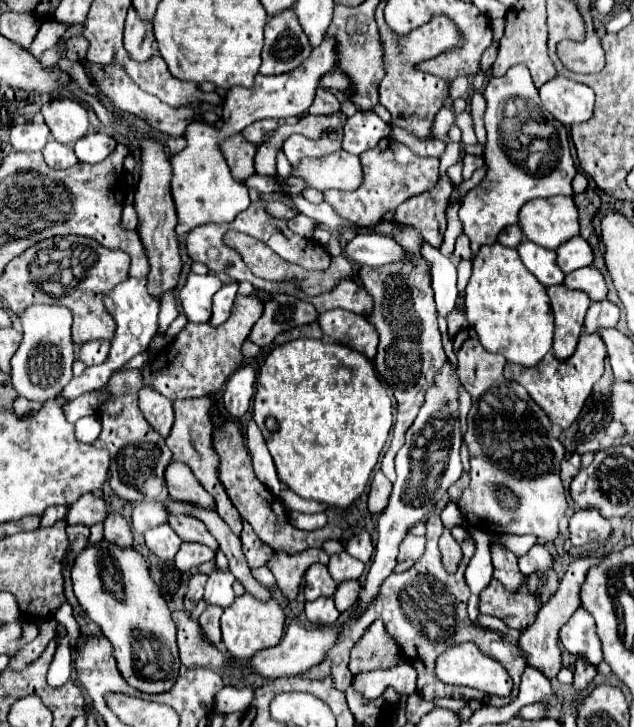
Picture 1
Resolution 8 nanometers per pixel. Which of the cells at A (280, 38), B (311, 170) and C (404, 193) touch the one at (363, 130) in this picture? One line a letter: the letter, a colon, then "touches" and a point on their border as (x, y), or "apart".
A: apart
B: touches (349, 152)
C: touches (373, 147)

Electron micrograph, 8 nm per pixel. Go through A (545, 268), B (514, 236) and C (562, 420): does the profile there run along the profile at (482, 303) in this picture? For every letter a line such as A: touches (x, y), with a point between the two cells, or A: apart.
A: touches (529, 270)
B: touches (505, 245)
C: touches (539, 362)

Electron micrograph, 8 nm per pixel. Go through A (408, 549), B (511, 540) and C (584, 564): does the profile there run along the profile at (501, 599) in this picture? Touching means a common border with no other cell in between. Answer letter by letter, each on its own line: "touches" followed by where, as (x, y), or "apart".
A: apart
B: apart
C: touches (533, 620)

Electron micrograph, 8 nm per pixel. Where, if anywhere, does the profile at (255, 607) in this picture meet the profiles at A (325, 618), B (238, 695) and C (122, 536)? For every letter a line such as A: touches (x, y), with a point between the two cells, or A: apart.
A: apart
B: apart
C: apart

